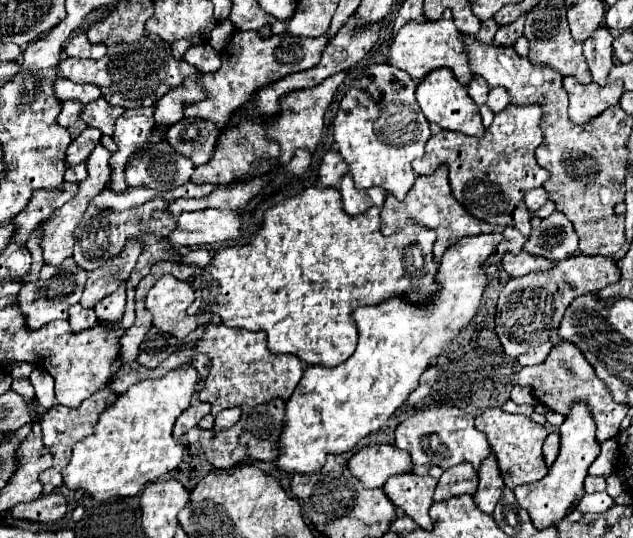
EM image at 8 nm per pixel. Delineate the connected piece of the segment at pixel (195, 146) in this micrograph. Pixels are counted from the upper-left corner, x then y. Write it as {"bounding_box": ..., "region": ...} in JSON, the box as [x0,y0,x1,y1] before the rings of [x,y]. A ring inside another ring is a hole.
{"bounding_box":[166,118,218,166],"region":[[[182,118],[180,122],[172,124],[166,132],[166,142],[182,156],[190,158],[194,166],[206,164],[218,140],[216,124],[202,120],[202,118]]]}

